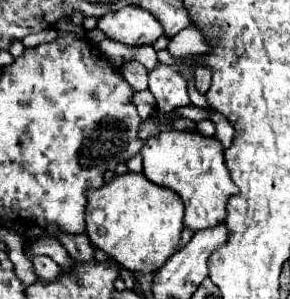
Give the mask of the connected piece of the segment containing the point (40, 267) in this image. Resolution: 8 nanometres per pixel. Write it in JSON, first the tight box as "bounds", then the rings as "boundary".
{"bounds":[33,257,61,279],"boundary":[[[33,257],[33,269],[41,279],[55,279],[61,273],[59,265],[51,257]]]}

